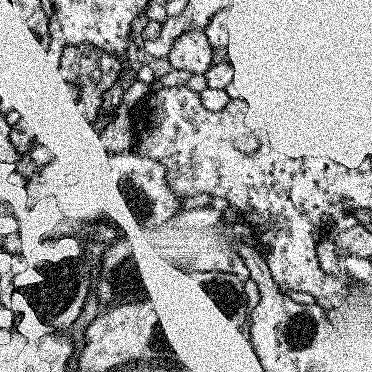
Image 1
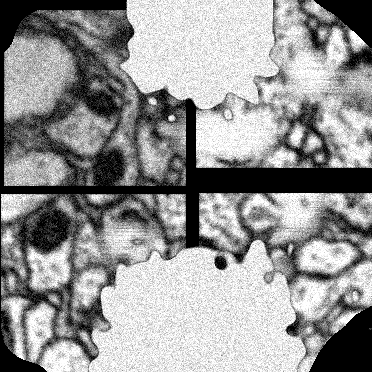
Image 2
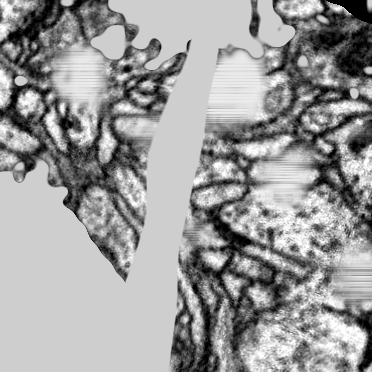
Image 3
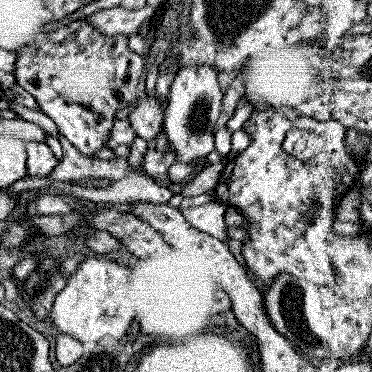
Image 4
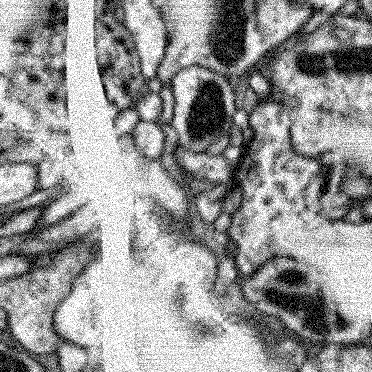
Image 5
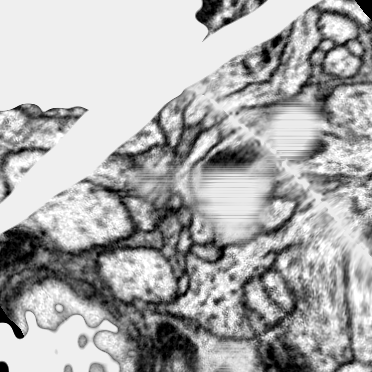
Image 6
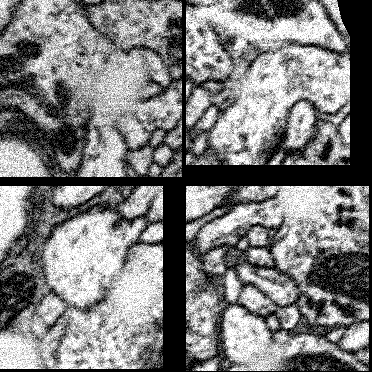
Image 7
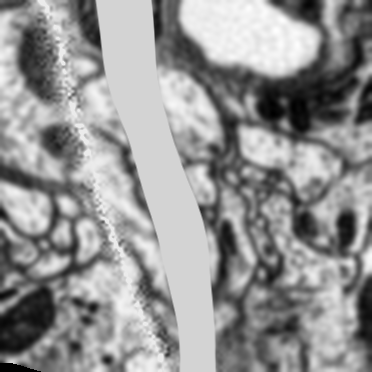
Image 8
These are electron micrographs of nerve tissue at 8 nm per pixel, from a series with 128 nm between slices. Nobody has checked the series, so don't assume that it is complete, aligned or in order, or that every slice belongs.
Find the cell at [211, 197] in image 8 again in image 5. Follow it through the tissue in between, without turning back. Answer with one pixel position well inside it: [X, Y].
[204, 99]

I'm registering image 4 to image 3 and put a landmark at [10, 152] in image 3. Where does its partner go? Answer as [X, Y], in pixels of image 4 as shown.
[34, 217]

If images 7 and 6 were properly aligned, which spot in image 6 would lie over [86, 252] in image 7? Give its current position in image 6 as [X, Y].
[98, 223]

